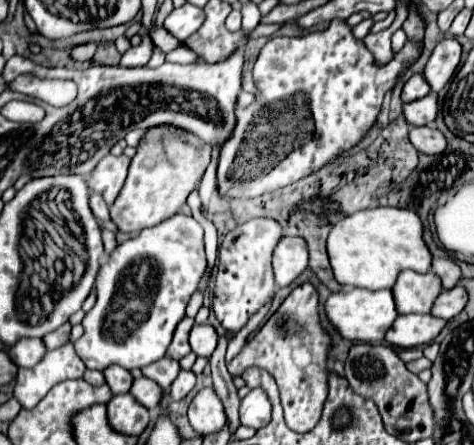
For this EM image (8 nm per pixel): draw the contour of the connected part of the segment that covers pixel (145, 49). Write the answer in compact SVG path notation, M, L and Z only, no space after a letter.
M143 35L143 41L139 47L131 47L123 57L121 57L121 67L145 67L153 55L153 41L149 35Z

